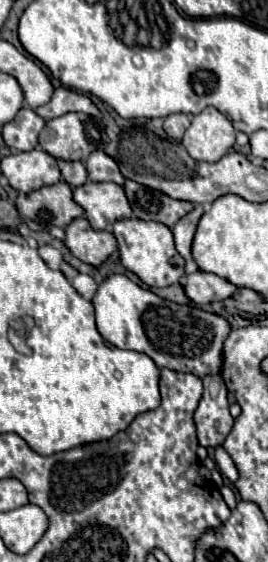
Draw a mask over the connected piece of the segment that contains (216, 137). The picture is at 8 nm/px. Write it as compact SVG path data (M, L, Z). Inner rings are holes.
M207 107L193 117L181 143L195 161L219 161L233 147L235 129L225 115Z

